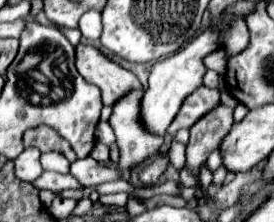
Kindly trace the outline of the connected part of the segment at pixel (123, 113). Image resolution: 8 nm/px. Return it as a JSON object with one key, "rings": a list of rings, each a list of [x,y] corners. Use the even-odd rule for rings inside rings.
{"rings":[[[134,89],[126,95],[122,95],[114,107],[112,115],[108,119],[110,127],[116,133],[116,143],[120,147],[120,169],[130,169],[132,165],[142,163],[150,155],[160,151],[160,145],[164,137],[158,137],[150,133],[142,125],[140,117],[140,101],[142,101],[142,89]]]}

